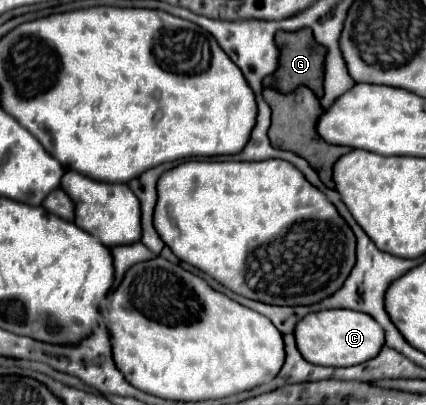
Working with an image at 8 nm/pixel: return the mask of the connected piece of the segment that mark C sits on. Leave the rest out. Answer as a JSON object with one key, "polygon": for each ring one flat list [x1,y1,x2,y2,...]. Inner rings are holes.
{"polygon":[[320,310,306,314,294,328,296,346,304,360,316,366,350,366,376,356,384,346,384,330,368,314,354,310]]}

